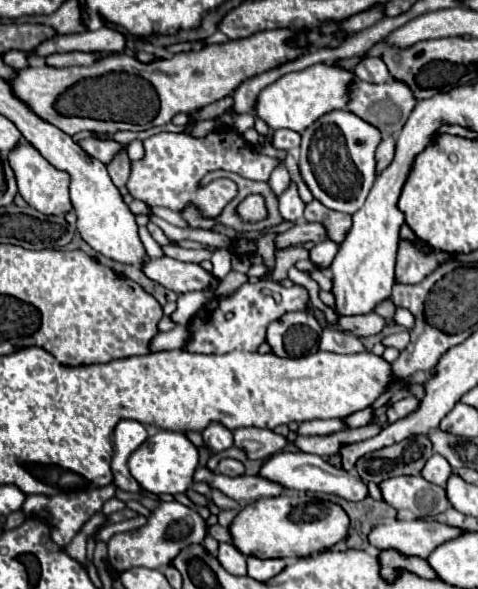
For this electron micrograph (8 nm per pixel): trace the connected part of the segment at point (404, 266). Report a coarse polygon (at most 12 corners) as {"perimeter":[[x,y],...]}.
{"perimeter":[[401,241],[395,279],[419,283],[453,255]]}

